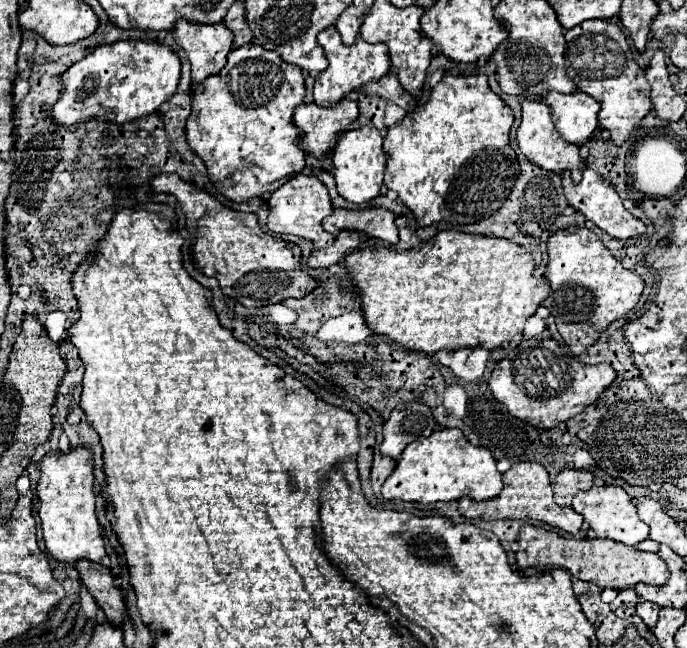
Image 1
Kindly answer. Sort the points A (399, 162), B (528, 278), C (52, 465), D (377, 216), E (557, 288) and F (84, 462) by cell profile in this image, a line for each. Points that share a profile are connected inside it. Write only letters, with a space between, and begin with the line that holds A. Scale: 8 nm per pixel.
A
B
C F
D
E

